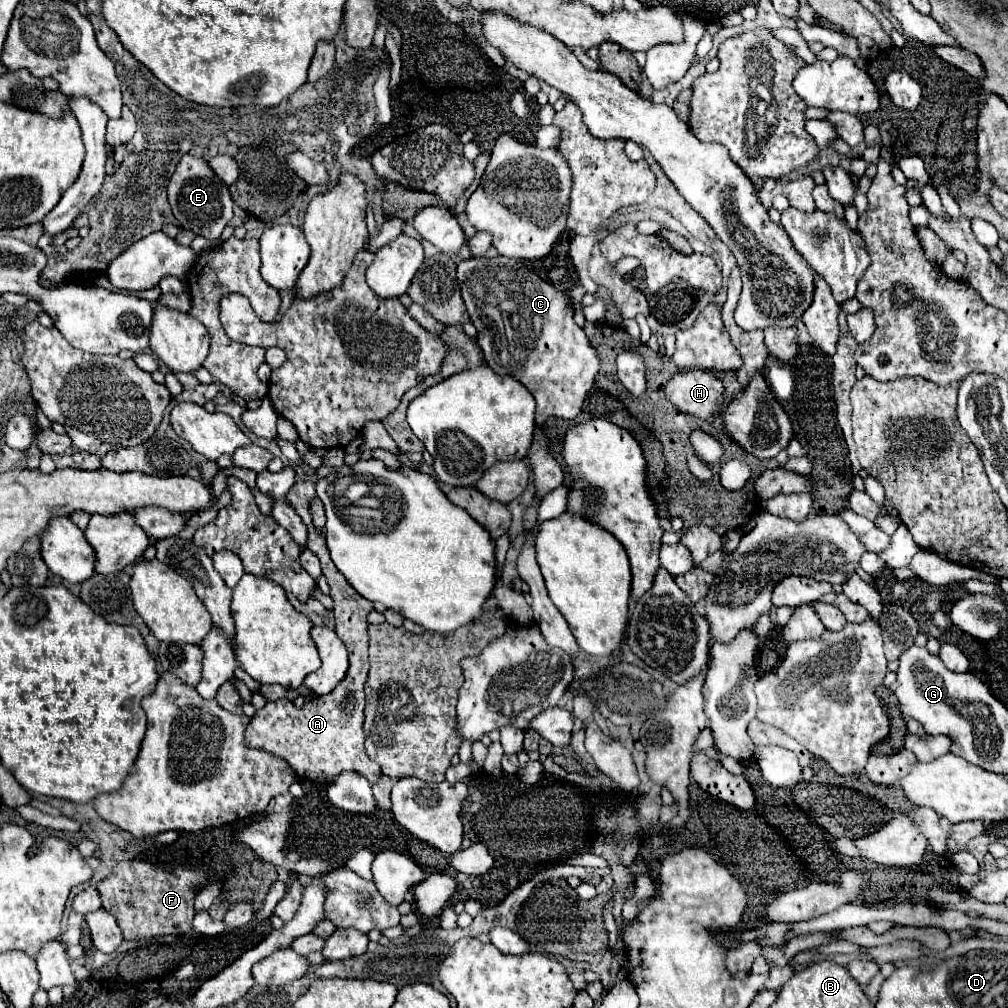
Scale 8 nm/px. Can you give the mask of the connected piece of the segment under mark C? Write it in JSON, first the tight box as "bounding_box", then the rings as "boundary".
{"bounding_box":[458,258,600,424],"boundary":[[[468,258],[458,262],[458,284],[462,290],[464,304],[468,308],[470,320],[478,330],[478,344],[484,352],[486,364],[500,376],[514,376],[522,382],[536,400],[536,422],[542,424],[548,416],[576,418],[580,412],[588,390],[600,372],[600,358],[596,348],[590,344],[588,336],[580,326],[574,324],[574,308],[570,298],[544,282],[538,274],[528,270],[518,258]]]}

